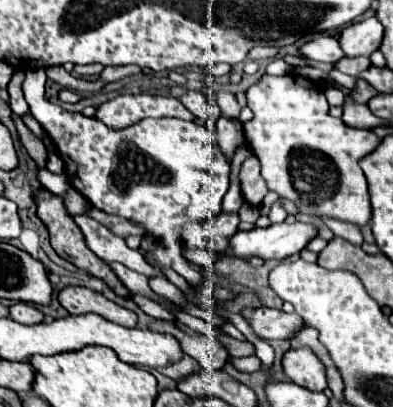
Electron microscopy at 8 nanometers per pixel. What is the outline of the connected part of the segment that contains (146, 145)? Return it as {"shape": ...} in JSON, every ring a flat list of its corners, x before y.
{"shape":[[32,69,25,72,25,81,21,85,31,115,41,123,41,127,53,139,63,163,69,185,75,187,93,207,119,215,127,221,143,225,147,235,155,241,161,241,165,233,181,231,189,221,205,221,215,217,221,211,221,201,229,189,229,163,221,149,217,147,215,137,207,127,195,121,181,119,143,119,127,129,113,131,93,117,83,117,81,113,69,113,59,105,53,105,45,99,47,76,44,69]]}

